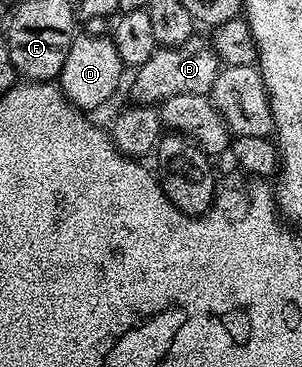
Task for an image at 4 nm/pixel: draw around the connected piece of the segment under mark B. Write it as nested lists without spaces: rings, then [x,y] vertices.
[[[201,34],[194,36],[187,42],[172,46],[158,46],[136,69],[137,81],[133,84],[134,101],[137,104],[150,106],[160,105],[162,100],[175,98],[177,94],[199,94],[200,96],[212,93],[213,83],[219,71],[219,57],[212,43],[205,40]]]

